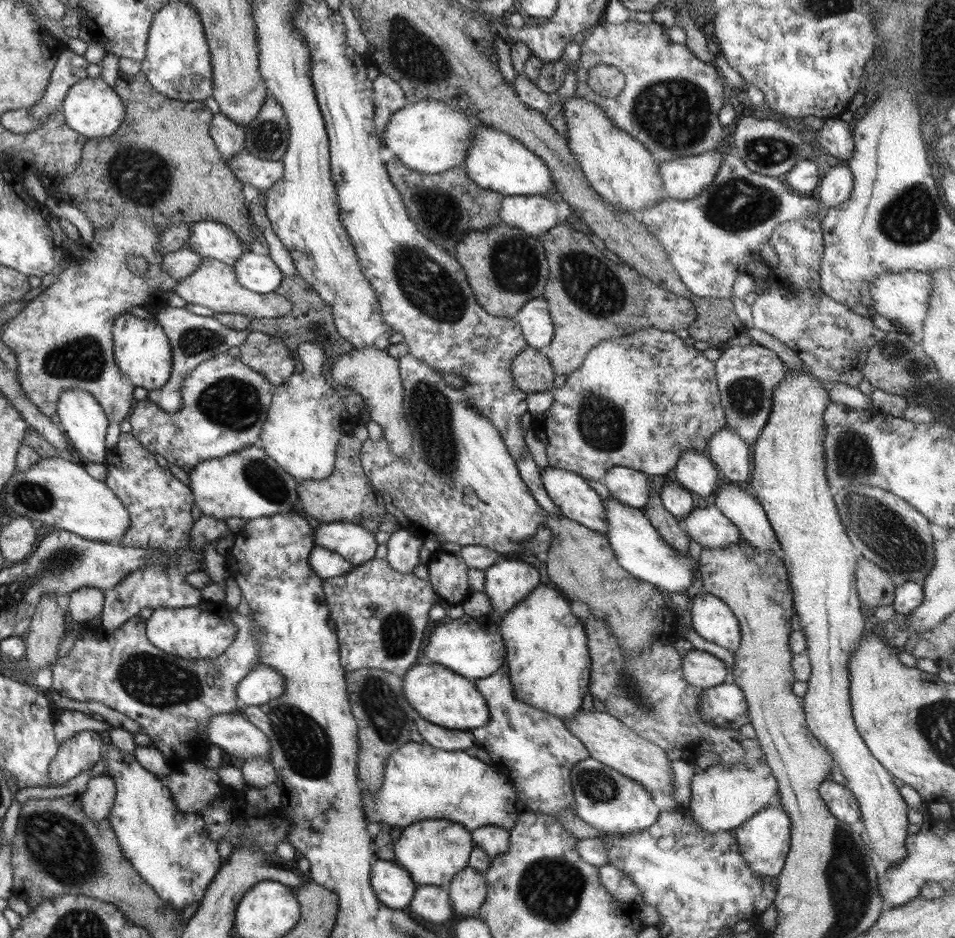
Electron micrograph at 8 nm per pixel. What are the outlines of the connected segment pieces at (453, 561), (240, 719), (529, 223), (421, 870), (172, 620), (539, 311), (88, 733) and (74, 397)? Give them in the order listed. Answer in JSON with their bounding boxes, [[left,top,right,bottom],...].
[[427,550,471,604],[206,711,271,762],[499,195,559,237],[394,820,473,888],[146,608,236,659],[513,298,555,350],[48,730,103,786],[56,387,110,464]]

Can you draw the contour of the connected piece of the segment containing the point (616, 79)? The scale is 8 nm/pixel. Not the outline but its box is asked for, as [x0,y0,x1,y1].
[587,64,626,98]

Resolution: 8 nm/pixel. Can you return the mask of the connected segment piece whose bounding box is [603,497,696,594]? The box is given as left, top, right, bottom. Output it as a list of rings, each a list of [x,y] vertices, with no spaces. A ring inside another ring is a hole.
[[[614,497],[603,499],[605,522],[607,522],[606,536],[612,547],[617,563],[632,576],[653,584],[665,594],[670,592],[686,592],[694,580],[696,563],[687,554],[680,554],[664,542],[656,528],[645,515],[643,509],[637,509]]]

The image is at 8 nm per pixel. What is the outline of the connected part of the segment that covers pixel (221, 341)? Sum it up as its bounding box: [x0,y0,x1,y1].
[148,305,249,412]

